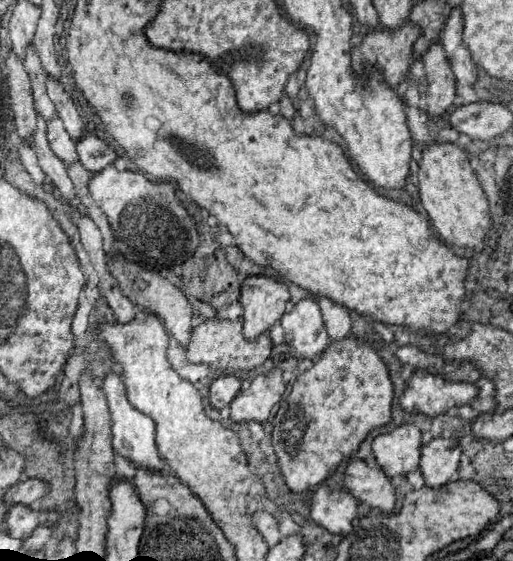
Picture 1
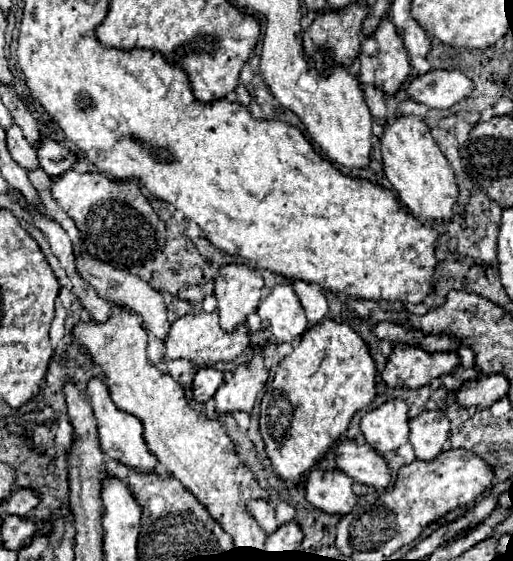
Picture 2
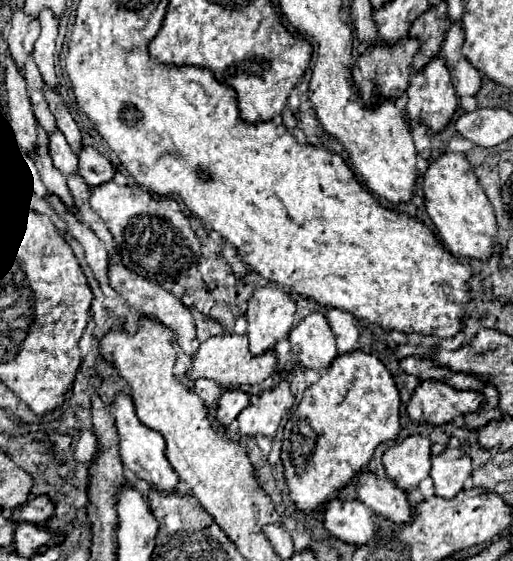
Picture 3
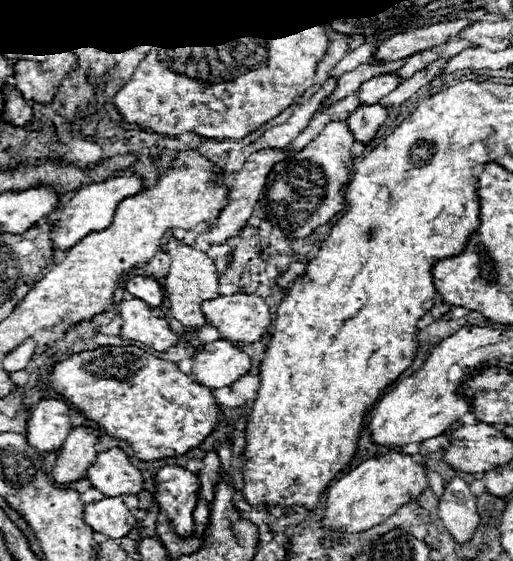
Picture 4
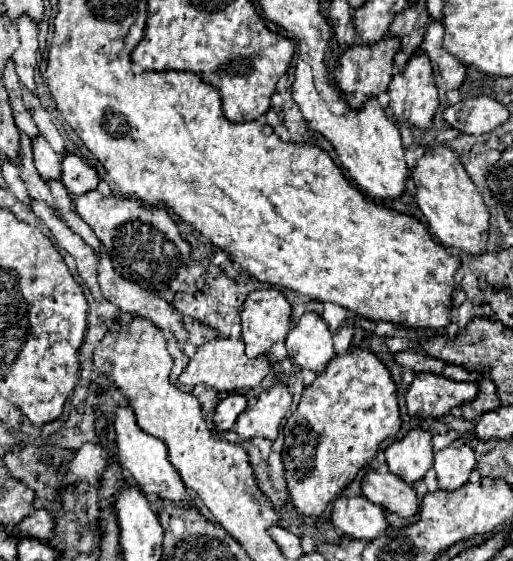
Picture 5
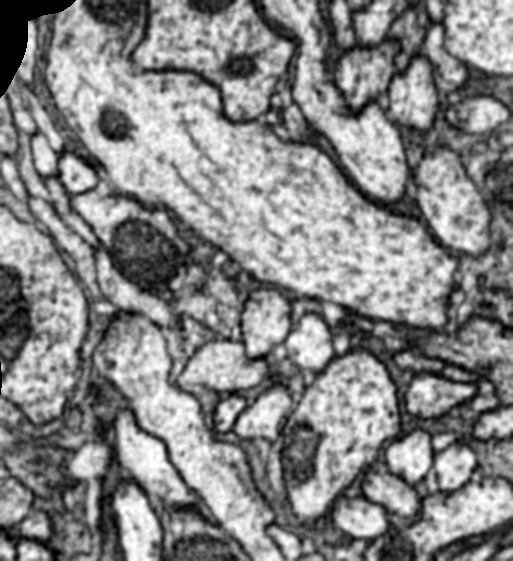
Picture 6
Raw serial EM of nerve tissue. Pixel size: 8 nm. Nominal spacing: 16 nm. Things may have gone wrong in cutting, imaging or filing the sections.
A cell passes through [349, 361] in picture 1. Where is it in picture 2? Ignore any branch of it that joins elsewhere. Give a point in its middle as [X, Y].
[307, 410]

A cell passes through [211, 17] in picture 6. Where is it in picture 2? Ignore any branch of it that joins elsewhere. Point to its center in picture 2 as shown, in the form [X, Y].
[163, 2]

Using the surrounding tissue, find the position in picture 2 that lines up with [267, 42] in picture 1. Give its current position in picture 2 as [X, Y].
[218, 31]

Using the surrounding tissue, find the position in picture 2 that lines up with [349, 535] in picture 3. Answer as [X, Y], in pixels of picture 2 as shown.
[332, 505]

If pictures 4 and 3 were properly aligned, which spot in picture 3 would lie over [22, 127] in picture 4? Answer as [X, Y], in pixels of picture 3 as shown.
[53, 509]

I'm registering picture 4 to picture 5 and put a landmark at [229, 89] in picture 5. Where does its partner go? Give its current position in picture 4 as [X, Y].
[465, 263]

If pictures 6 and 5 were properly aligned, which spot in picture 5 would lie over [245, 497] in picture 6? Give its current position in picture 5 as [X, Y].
[245, 497]

